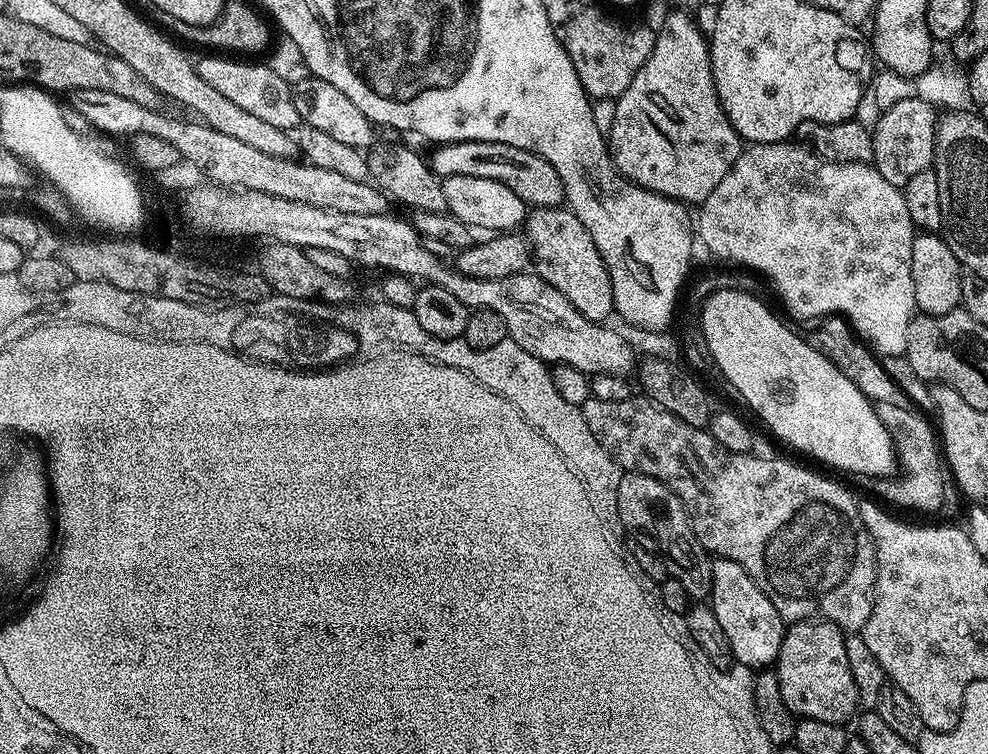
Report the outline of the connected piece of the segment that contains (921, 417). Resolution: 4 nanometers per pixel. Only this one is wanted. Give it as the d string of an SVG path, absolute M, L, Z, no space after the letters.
M882 402L876 404L874 410L895 446L900 473L891 477L871 479L869 484L874 492L872 494L883 503L888 502L906 510L928 514L940 513L947 506L953 489L944 467L933 423L931 426L923 413L911 407L900 407Z

